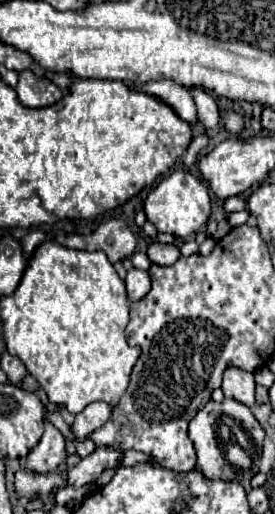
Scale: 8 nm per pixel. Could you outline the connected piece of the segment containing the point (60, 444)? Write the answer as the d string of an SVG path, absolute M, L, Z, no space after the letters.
M46 423L40 443L26 457L26 469L34 473L48 473L54 471L64 459L66 459L66 439L52 423Z

